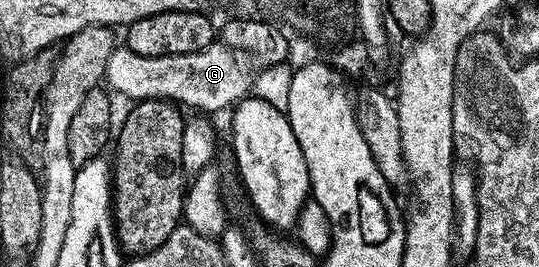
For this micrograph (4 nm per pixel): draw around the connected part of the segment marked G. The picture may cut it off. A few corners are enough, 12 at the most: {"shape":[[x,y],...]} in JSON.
{"shape":[[215,40],[147,57],[121,44],[104,79],[133,102],[214,114],[248,97],[254,59]]}

